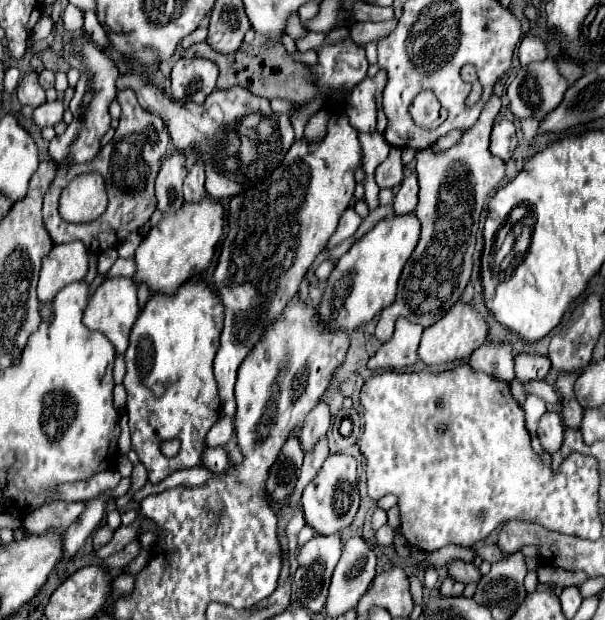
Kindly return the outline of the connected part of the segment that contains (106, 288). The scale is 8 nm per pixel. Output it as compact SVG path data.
M113 277L113 279L105 279L97 291L89 297L85 315L83 315L83 323L93 329L93 331L101 331L103 335L107 335L111 339L111 343L115 345L117 355L127 351L127 343L129 343L129 331L135 323L139 315L139 307L137 307L137 285L127 279L127 277Z

